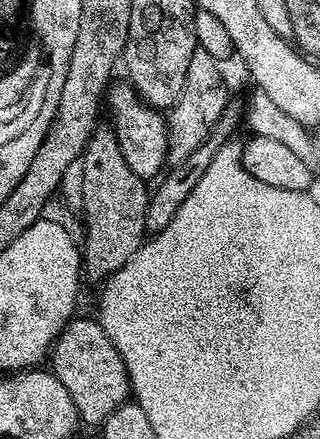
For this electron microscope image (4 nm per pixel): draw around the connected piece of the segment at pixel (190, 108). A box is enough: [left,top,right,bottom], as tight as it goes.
[166,48,229,166]

